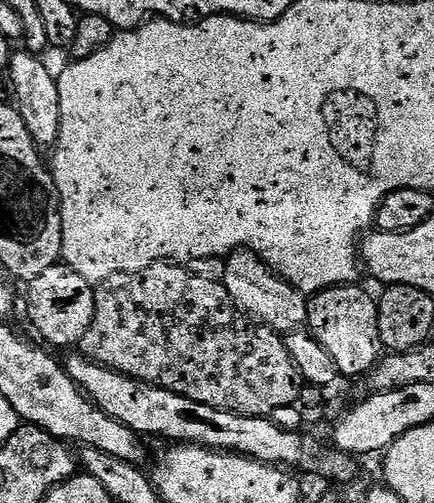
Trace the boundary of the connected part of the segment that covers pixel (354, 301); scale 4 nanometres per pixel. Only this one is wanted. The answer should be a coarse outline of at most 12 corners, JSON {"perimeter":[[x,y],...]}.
{"perimeter":[[361,286],[323,288],[307,331],[341,377],[382,355],[378,300]]}

